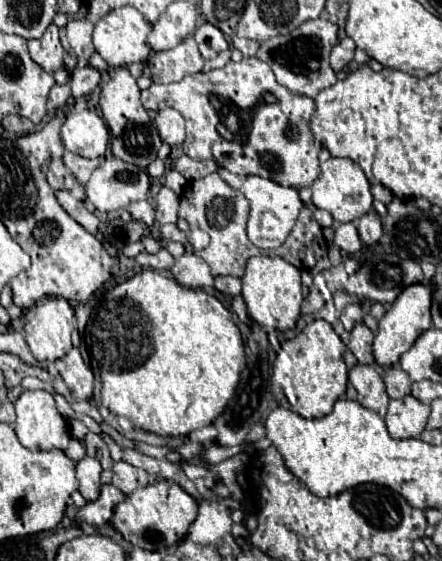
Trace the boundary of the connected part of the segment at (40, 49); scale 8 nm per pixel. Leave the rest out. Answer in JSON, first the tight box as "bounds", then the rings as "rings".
{"bounds":[29,23,65,73],"rings":[[[51,23],[41,39],[31,39],[29,41],[29,55],[47,73],[57,71],[63,65],[63,55],[65,55],[65,49],[59,41],[59,27]]]}

